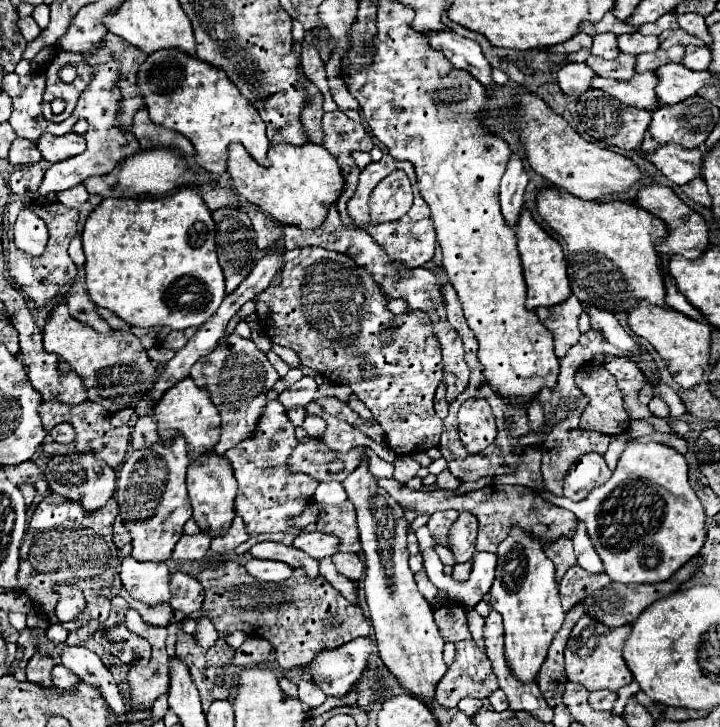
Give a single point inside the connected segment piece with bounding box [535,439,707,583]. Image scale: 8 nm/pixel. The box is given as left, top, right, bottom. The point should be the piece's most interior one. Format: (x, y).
(645, 523)

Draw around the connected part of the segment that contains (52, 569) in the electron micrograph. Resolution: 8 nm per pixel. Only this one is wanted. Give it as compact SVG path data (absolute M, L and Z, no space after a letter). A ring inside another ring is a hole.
M49 495L45 497L33 511L33 517L29 521L23 545L21 545L21 567L17 573L17 587L15 591L29 597L31 605L35 609L41 609L47 613L49 623L57 623L67 631L79 629L87 625L89 621L103 623L109 617L109 601L113 595L121 595L129 603L129 607L135 607L145 623L161 625L165 627L171 619L171 607L169 605L157 605L151 609L149 605L143 605L131 598L123 589L123 583L119 579L119 565L121 559L117 555L117 547L113 541L107 541L109 537L109 525L117 517L117 501L111 499L99 513L83 513L73 501L67 501L67 497ZM59 585L77 585L83 589L83 595L87 599L85 613L69 623L61 623L55 617L55 605L59 601L57 587Z

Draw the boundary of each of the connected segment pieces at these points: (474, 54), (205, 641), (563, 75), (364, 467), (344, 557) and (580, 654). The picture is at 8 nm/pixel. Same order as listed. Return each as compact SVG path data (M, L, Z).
M453 31L445 33L425 33L431 47L443 51L443 55L459 69L467 69L475 79L479 79L485 87L493 87L493 75L491 65L487 63L485 55L481 53L479 43L465 39Z
M201 617L199 625L197 625L197 631L195 631L195 637L197 637L199 645L211 647L217 641L217 631L215 631L215 627L211 623L205 621L205 617Z
M567 63L559 69L557 83L563 93L579 97L591 89L593 77L595 77L595 71L591 67L587 67L585 63Z
M361 459L359 467L342 482L347 497L357 509L359 521L359 541L365 555L365 597L371 613L371 623L375 629L375 639L379 655L389 671L407 687L415 697L429 703L437 681L447 671L443 663L443 637L433 621L433 609L417 591L413 573L409 569L409 551L407 551L407 519L403 509L395 499L389 497L377 485L377 477L369 471L367 459Z
M335 553L331 559L333 559L337 571L343 577L347 577L351 581L361 581L363 579L365 565L363 565L363 561L357 553Z
M585 613L573 627L567 647L565 647L567 679L585 685L587 691L597 691L597 689L619 691L623 685L631 683L633 673L629 671L625 659L623 659L623 645L625 645L629 633L631 633L631 625L605 627L601 621L593 619L591 615L587 617L587 613Z

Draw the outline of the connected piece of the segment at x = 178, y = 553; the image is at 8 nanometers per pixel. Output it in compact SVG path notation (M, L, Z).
M199 531L195 535L183 533L181 539L175 545L175 553L171 555L175 561L199 561L205 557L207 549L211 545L211 535L205 531Z

